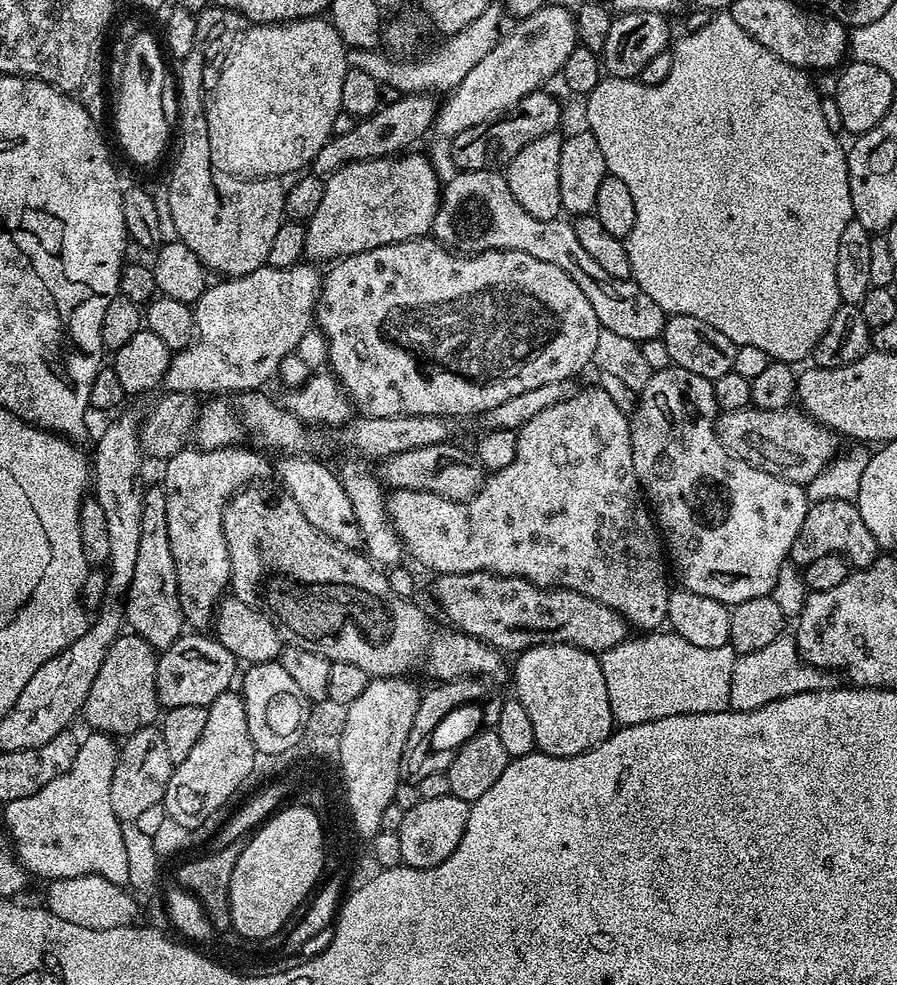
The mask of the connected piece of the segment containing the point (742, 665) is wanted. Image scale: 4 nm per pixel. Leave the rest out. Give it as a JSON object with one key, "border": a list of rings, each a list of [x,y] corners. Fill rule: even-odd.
{"border":[[[785,634],[774,638],[762,646],[762,650],[754,650],[737,655],[734,662],[734,674],[730,674],[730,702],[728,708],[734,712],[749,712],[766,706],[766,702],[774,702],[786,698],[790,694],[806,694],[820,692],[823,688],[833,687],[834,676],[831,671],[815,668],[807,664],[796,649],[795,639]]]}

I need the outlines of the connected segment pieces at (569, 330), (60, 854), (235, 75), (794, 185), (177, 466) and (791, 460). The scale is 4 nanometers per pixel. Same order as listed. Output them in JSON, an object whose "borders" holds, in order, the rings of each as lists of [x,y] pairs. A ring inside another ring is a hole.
{"borders":[[[[417,238],[403,240],[401,244],[378,246],[374,250],[366,250],[362,254],[346,256],[335,261],[329,272],[325,271],[320,285],[320,295],[316,297],[314,324],[324,331],[328,339],[328,364],[331,375],[344,387],[348,399],[363,415],[390,418],[391,416],[460,416],[479,417],[481,412],[490,410],[490,406],[498,406],[526,390],[535,390],[538,386],[550,386],[550,382],[572,380],[592,364],[594,346],[598,343],[601,326],[598,314],[594,314],[594,306],[590,306],[590,298],[578,290],[578,282],[566,274],[566,270],[558,270],[554,262],[542,262],[542,258],[533,258],[530,254],[522,254],[518,250],[494,250],[493,252],[477,252],[472,255],[457,254],[449,250],[435,238]]],[[[89,731],[80,741],[78,758],[66,774],[50,778],[38,794],[14,798],[3,805],[3,831],[7,832],[12,851],[25,873],[41,876],[44,882],[100,875],[107,881],[127,885],[129,859],[122,840],[122,822],[110,806],[110,782],[118,744],[106,732]]],[[[324,18],[252,24],[249,29],[225,58],[216,89],[213,92],[211,89],[206,104],[212,166],[217,173],[225,172],[228,178],[291,177],[307,169],[318,150],[334,135],[332,127],[342,116],[342,82],[350,67],[347,60],[350,52],[336,27]]],[[[712,14],[708,21],[701,28],[693,30],[689,36],[684,36],[680,41],[675,41],[674,47],[671,49],[674,58],[674,66],[670,69],[670,78],[666,78],[666,82],[662,82],[658,86],[646,86],[639,82],[630,80],[619,80],[616,76],[608,76],[601,79],[598,86],[594,86],[594,90],[588,93],[584,104],[584,116],[588,119],[586,124],[587,131],[594,134],[594,138],[598,138],[598,147],[602,149],[602,158],[606,158],[606,166],[611,175],[622,178],[622,182],[626,182],[630,195],[634,198],[634,230],[630,230],[630,234],[624,240],[626,250],[630,254],[630,268],[632,270],[632,279],[636,281],[637,286],[642,290],[646,290],[646,294],[650,294],[650,298],[654,298],[654,302],[658,302],[658,306],[666,314],[690,314],[690,318],[699,318],[702,322],[707,322],[710,326],[714,326],[714,330],[722,330],[722,334],[726,334],[726,338],[730,338],[730,342],[734,342],[741,349],[757,348],[760,352],[768,355],[769,361],[780,360],[784,364],[793,366],[799,365],[799,360],[808,360],[813,355],[815,348],[818,346],[819,340],[826,335],[831,319],[842,305],[838,292],[838,285],[835,282],[835,266],[838,265],[838,248],[842,239],[842,234],[846,231],[846,226],[854,219],[852,215],[852,203],[850,202],[850,174],[848,173],[848,153],[845,145],[840,145],[840,136],[834,130],[830,130],[830,126],[826,126],[826,114],[822,114],[821,95],[816,90],[813,77],[809,75],[805,69],[796,68],[790,62],[786,62],[782,58],[778,58],[778,54],[774,54],[770,50],[766,50],[766,46],[762,46],[762,42],[758,42],[754,38],[750,38],[750,34],[746,34],[746,30],[742,30],[742,26],[738,26],[738,22],[734,22],[731,14]]],[[[186,446],[178,454],[163,461],[164,481],[162,487],[166,494],[166,527],[170,530],[170,554],[174,554],[174,570],[178,586],[178,602],[184,611],[185,621],[193,629],[204,630],[213,623],[216,609],[232,583],[230,574],[230,550],[226,546],[224,533],[224,511],[228,501],[241,488],[253,482],[264,482],[273,475],[274,468],[269,457],[263,451],[251,446],[233,446],[230,448],[198,448]]],[[[749,406],[742,410],[720,412],[716,417],[716,433],[724,449],[739,460],[801,486],[807,486],[822,469],[836,460],[842,443],[841,437],[831,428],[822,426],[796,406],[780,410]]]]}

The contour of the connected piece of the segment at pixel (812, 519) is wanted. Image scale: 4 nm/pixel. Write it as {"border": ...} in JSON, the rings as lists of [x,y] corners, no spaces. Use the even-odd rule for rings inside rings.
{"border":[[[830,500],[809,503],[806,518],[802,518],[802,530],[794,538],[790,553],[791,563],[803,566],[822,558],[824,554],[838,554],[848,561],[853,569],[869,568],[878,555],[878,545],[874,534],[866,530],[862,514],[851,500]]]}

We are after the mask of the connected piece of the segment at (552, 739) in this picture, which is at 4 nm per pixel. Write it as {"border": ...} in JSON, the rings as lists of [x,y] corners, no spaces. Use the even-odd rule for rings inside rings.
{"border":[[[535,644],[533,648],[525,648],[523,652],[515,657],[516,669],[512,672],[512,680],[516,683],[515,699],[522,702],[522,707],[525,708],[527,716],[530,718],[530,723],[534,730],[534,742],[539,751],[545,752],[548,756],[554,758],[570,758],[577,756],[583,752],[590,751],[594,746],[598,746],[602,741],[608,739],[614,731],[614,721],[612,711],[610,710],[610,694],[606,694],[606,677],[602,674],[602,666],[597,653],[587,652],[573,644]]]}

